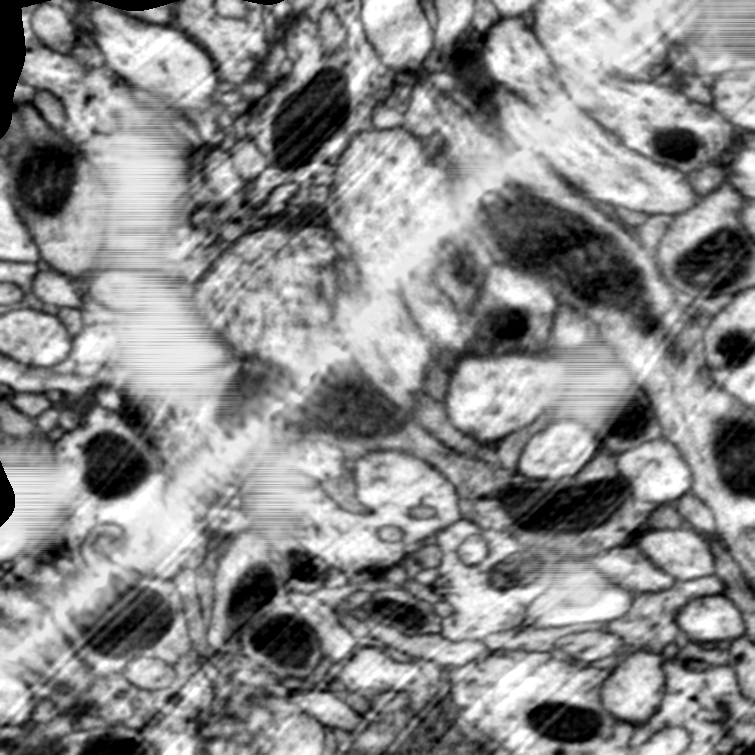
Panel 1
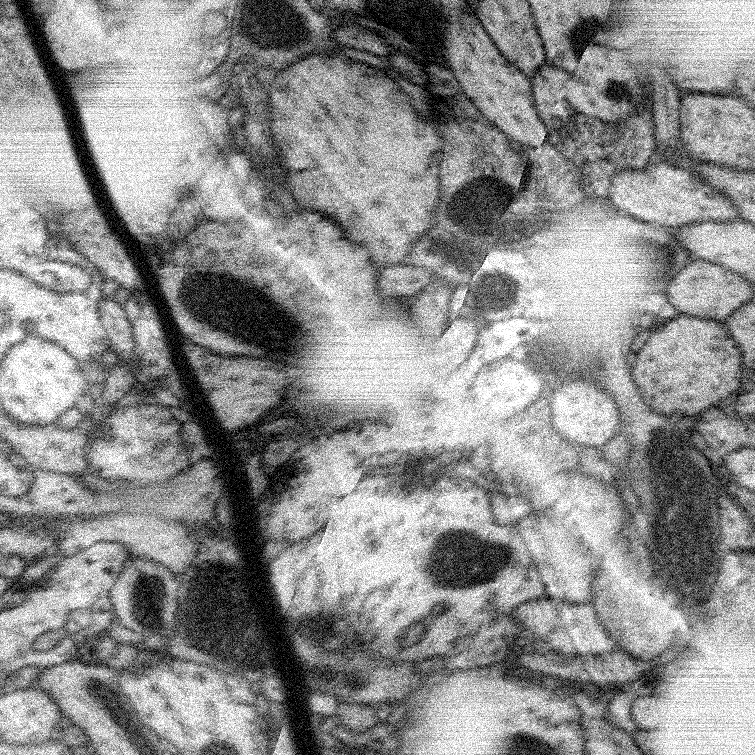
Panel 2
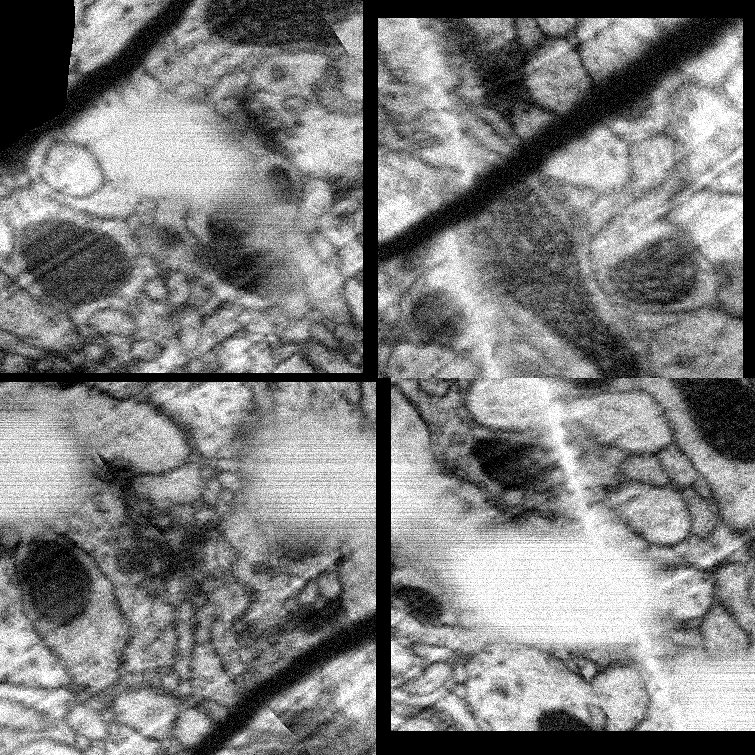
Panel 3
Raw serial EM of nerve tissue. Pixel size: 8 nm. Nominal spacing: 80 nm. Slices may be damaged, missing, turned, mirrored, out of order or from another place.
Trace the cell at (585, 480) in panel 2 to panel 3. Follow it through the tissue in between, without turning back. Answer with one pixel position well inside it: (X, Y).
(658, 513)

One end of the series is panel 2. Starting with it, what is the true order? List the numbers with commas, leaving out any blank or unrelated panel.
2, 3, 1

